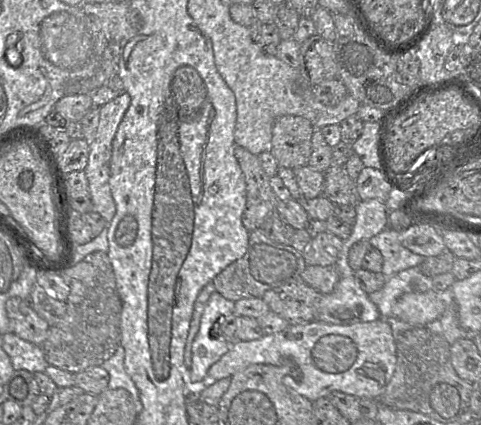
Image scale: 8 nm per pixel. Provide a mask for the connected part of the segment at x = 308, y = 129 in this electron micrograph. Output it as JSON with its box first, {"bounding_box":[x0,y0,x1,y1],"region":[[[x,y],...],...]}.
{"bounding_box":[269,115,314,169],"region":[[[284,115],[275,120],[269,152],[279,167],[296,169],[307,165],[314,130],[311,122],[303,116]]]}

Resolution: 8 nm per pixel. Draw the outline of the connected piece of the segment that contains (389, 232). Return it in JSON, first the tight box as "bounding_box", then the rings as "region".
{"bounding_box":[369,228,425,277],"region":[[[385,228],[369,239],[369,242],[383,256],[381,273],[386,277],[391,277],[408,268],[420,266],[425,259],[405,248],[399,241],[399,232],[392,228]]]}

